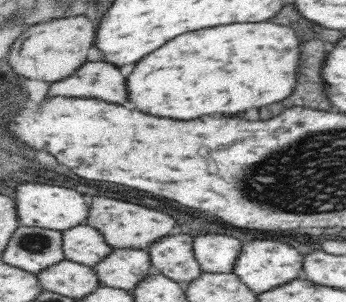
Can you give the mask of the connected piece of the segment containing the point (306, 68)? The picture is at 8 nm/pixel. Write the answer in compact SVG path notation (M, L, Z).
M308 40L302 44L302 58L300 58L300 70L298 70L298 84L292 96L288 96L282 102L262 106L262 120L274 118L282 114L286 108L292 106L306 106L316 110L329 110L330 104L324 92L324 82L320 80L320 70L326 60L326 44L322 40Z

